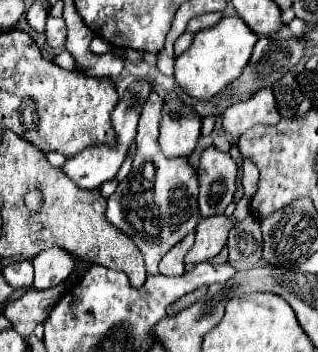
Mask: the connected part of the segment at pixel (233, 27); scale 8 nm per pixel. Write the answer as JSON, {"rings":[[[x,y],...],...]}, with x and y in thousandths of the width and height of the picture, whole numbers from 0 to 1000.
{"rings":[[[752,45],[695,51],[689,68],[664,80],[638,80],[613,97],[601,131],[550,170],[550,227],[557,239],[601,273],[657,284],[682,273],[720,233],[733,233],[764,188],[789,165],[789,142],[808,119],[808,97],[777,80],[777,68]]]}

